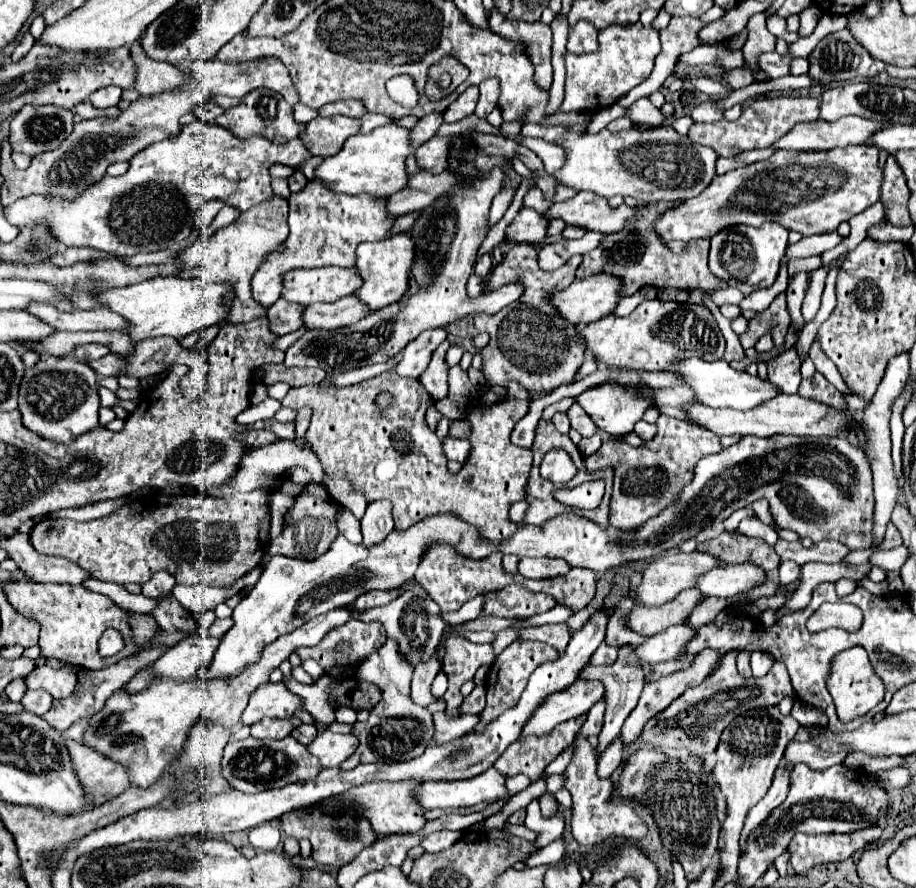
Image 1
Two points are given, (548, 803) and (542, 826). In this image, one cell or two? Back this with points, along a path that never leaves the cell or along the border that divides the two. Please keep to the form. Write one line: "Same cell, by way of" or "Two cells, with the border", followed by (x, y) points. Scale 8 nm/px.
Two cells, with the border (539, 800), (542, 815), (544, 817), (553, 817), (555, 814), (557, 814), (558, 811), (560, 811)

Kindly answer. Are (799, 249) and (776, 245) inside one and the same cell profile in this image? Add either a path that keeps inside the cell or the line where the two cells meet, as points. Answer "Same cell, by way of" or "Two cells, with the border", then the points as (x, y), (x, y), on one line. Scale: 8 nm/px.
Two cells, with the border (782, 263), (785, 252), (787, 251), (787, 246), (789, 244)

